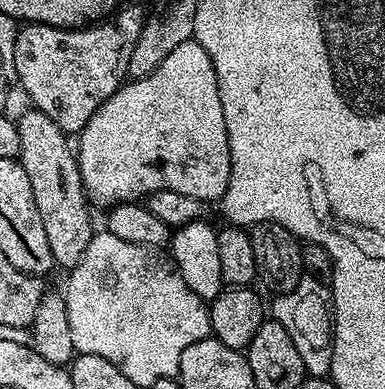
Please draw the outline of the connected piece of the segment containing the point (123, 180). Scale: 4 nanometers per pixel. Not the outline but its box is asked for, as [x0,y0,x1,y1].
[74,38,232,206]

